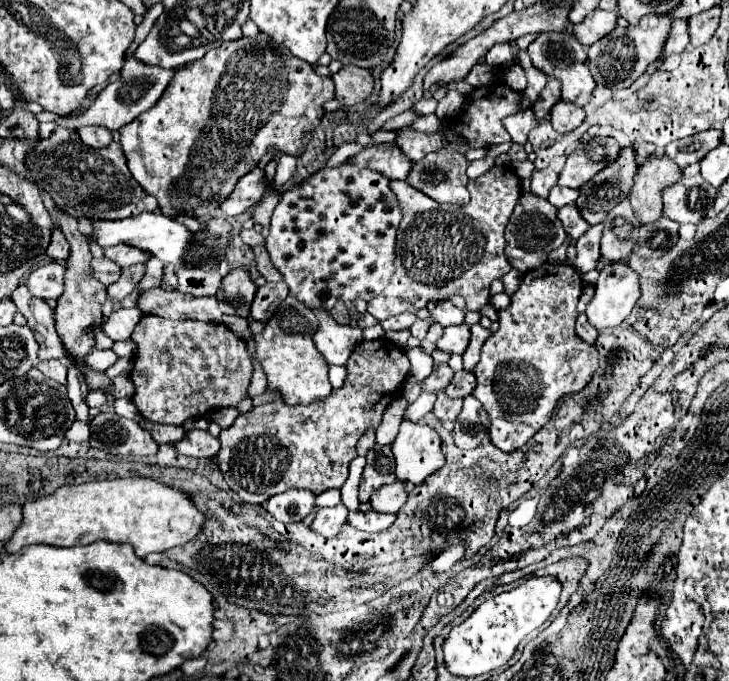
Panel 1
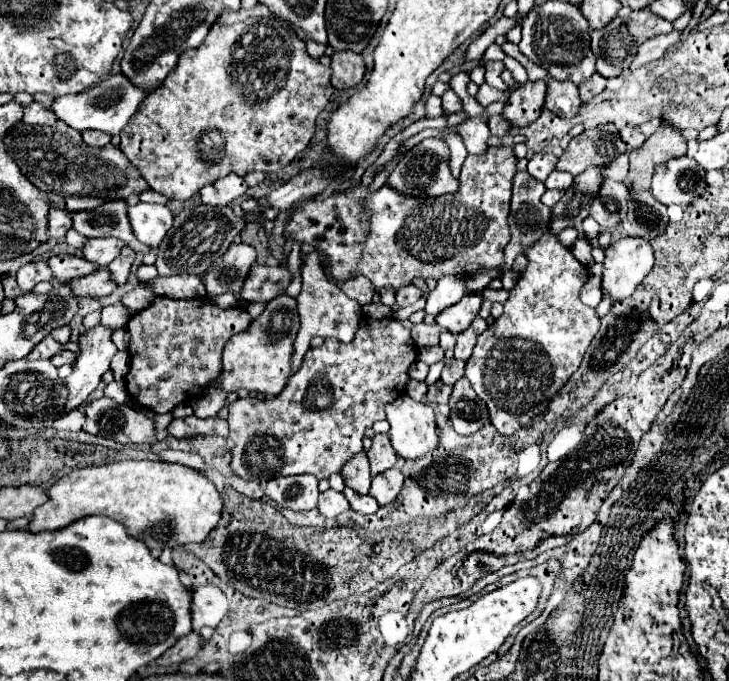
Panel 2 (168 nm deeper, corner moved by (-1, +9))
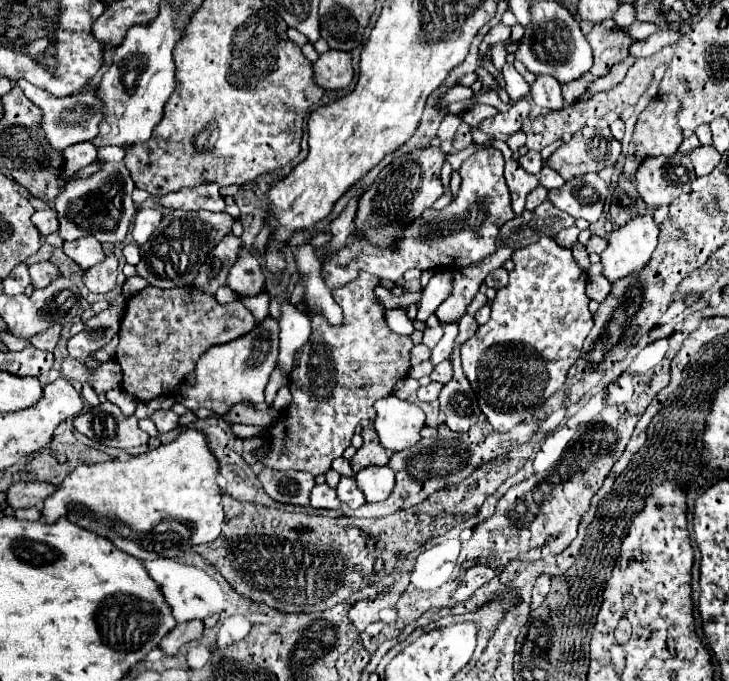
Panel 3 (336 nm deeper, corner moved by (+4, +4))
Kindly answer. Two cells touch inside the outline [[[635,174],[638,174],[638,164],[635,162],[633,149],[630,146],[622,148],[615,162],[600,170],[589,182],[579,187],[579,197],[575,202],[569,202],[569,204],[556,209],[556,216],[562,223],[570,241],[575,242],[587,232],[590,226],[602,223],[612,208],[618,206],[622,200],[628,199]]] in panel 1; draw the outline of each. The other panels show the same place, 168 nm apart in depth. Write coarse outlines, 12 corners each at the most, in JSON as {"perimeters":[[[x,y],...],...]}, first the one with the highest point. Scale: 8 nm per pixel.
{"perimeters":[[[622,148],[579,187],[575,204],[590,226],[628,199],[638,164]],[[575,202],[556,209],[570,241],[590,227]]]}

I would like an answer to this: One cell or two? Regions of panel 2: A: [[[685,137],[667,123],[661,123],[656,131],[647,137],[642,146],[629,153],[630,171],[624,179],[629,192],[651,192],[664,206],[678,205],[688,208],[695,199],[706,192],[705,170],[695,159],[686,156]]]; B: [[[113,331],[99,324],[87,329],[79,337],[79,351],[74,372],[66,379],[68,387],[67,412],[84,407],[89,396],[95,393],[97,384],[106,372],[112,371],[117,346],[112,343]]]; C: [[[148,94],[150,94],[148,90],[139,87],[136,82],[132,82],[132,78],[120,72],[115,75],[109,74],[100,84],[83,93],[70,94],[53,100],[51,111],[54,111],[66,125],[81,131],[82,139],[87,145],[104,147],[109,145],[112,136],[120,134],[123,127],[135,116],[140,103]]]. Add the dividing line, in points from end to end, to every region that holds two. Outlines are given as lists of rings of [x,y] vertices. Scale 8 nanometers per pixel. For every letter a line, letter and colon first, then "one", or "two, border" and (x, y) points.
A: two, border (685, 156), (678, 156), (661, 164), (652, 175), (650, 190)
B: one
C: two, border (81, 132), (92, 128), (104, 130), (112, 135)

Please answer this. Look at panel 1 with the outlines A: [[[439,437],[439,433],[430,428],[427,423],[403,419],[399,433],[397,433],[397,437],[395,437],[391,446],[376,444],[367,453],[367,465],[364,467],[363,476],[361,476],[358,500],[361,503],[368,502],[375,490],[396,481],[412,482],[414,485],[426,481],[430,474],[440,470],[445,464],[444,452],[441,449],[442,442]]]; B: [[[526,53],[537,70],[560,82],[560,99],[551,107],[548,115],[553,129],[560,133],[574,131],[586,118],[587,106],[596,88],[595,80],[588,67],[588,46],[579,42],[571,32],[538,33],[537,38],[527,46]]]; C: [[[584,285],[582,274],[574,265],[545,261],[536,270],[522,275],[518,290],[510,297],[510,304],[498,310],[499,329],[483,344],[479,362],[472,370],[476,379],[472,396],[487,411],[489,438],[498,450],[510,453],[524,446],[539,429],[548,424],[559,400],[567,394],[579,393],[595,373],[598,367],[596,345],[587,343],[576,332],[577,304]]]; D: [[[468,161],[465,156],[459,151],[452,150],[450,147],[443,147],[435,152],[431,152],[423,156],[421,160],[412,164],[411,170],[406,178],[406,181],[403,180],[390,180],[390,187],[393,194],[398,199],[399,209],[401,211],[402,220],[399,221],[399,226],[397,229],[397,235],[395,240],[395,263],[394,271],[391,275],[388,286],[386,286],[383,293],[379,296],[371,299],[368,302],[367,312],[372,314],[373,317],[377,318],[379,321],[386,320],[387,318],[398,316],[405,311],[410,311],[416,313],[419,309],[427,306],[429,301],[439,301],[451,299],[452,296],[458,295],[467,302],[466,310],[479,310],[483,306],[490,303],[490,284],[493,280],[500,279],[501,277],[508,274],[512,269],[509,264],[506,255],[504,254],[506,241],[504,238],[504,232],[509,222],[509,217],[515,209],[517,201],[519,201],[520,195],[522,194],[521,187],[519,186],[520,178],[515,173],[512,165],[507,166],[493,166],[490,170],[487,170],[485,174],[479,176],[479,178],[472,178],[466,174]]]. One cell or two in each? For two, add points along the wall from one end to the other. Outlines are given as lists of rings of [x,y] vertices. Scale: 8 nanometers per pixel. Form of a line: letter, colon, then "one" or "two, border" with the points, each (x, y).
A: two, border (390, 446), (394, 462), (394, 473), (398, 480)
B: two, border (560, 99), (573, 104), (586, 108)
C: one
D: two, border (470, 179), (466, 184), (469, 198), (463, 205), (435, 201), (405, 181)

